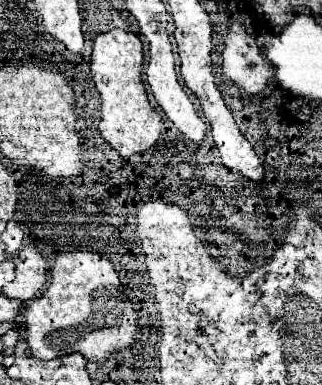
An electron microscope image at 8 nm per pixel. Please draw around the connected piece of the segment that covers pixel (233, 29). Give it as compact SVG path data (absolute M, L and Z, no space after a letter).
M240 20L232 22L222 56L224 74L248 94L260 94L274 80L274 66L264 58Z

